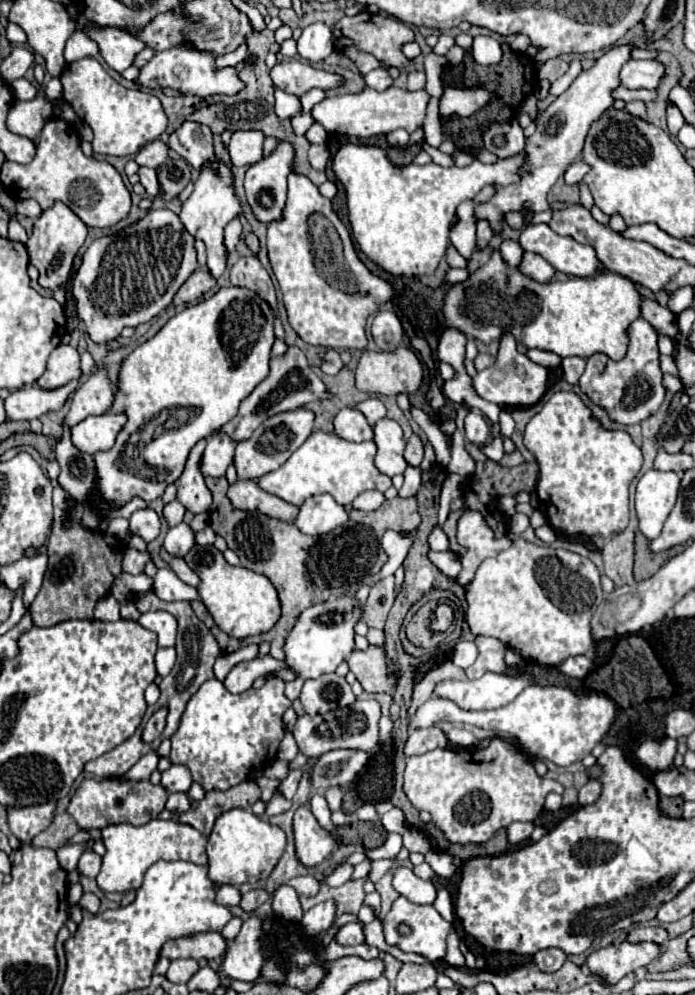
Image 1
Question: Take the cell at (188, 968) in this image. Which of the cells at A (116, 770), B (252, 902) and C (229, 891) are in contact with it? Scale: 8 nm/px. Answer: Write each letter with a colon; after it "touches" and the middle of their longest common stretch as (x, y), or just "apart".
A: apart
B: apart
C: apart

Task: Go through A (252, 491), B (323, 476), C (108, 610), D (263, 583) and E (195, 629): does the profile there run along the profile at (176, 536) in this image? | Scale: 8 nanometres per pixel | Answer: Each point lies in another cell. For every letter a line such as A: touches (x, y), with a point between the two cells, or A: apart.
A: apart
B: apart
C: apart
D: touches (188, 550)
E: apart

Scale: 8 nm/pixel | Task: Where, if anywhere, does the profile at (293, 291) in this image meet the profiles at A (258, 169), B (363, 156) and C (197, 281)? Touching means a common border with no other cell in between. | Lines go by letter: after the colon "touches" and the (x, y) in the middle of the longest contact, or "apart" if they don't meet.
A: touches (282, 216)
B: touches (351, 235)
C: apart

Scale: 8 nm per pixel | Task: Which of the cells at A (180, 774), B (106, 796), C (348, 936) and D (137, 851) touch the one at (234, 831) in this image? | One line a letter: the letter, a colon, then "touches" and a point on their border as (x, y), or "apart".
A: apart
B: apart
C: apart
D: touches (205, 852)

